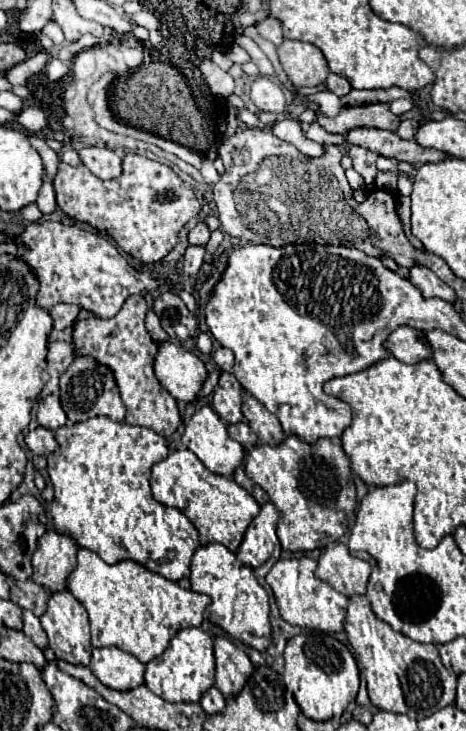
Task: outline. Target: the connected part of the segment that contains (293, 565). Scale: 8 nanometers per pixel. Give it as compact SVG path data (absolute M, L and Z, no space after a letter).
M310 557L302 559L280 559L270 573L266 575L266 583L272 587L280 615L290 625L338 633L344 629L344 617L346 617L346 605L348 597L324 583L322 579L314 577L316 561Z

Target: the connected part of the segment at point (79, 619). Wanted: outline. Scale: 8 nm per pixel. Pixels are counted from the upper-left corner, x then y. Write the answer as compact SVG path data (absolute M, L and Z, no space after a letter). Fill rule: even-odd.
M56 591L48 599L48 607L40 617L44 631L48 633L48 645L54 653L74 665L88 665L90 663L90 625L88 613L84 605L70 593L70 591ZM56 635L64 637L72 651L60 651L56 645Z

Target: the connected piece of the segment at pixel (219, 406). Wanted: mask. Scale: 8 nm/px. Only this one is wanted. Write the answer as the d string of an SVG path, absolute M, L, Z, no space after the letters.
M222 373L220 383L214 391L214 399L212 399L214 411L220 415L222 421L238 423L242 421L242 411L240 411L242 397L244 397L244 389L236 381L236 377L230 373Z

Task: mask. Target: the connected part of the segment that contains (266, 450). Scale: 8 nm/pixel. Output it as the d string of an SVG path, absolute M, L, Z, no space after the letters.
M288 435L282 443L270 447L270 445L256 445L244 461L246 475L258 483L274 503L276 511L280 513L278 521L278 539L284 551L310 551L310 549L322 549L330 543L338 541L348 527L354 521L356 515L356 487L352 481L350 471L350 459L344 453L344 449L332 441L332 439L318 439L316 443L306 443L298 439L296 435Z

